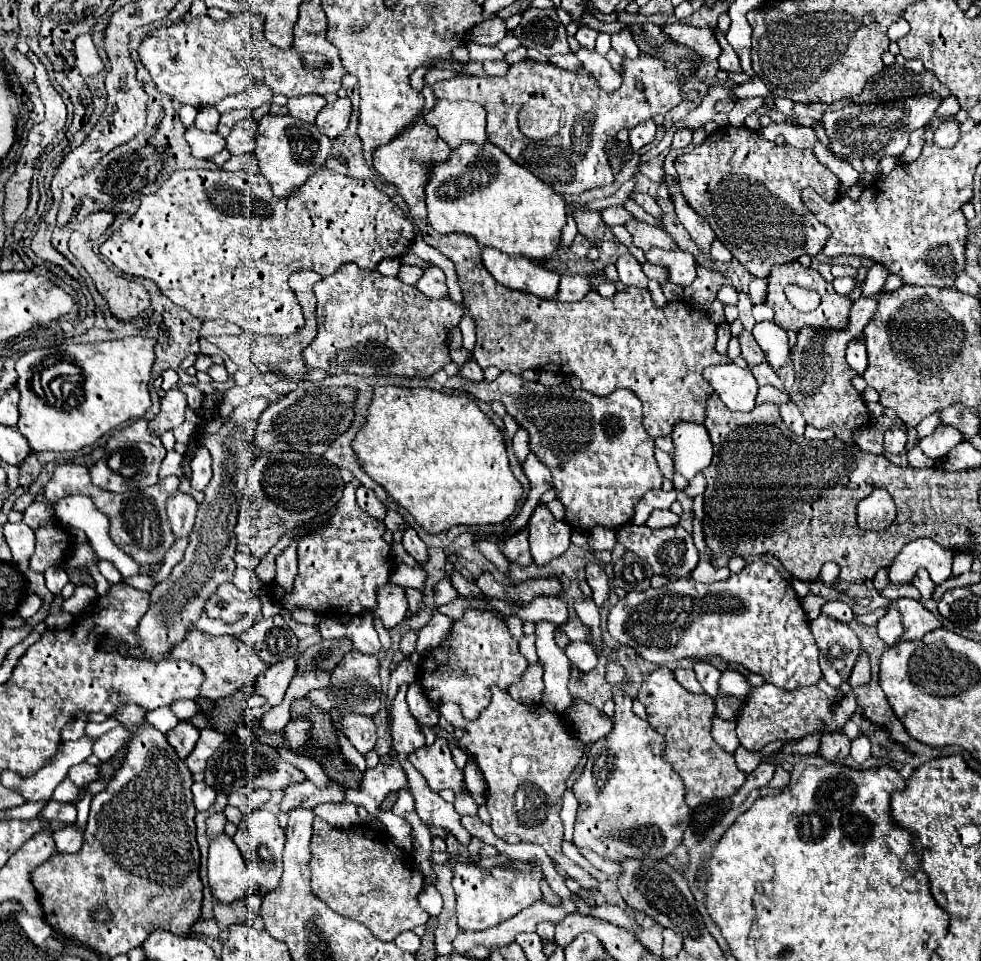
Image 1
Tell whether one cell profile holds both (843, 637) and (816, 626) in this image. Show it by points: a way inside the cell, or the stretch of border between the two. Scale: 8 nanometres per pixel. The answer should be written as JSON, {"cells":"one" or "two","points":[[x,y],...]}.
{"cells":"one","points":[[834,637]]}

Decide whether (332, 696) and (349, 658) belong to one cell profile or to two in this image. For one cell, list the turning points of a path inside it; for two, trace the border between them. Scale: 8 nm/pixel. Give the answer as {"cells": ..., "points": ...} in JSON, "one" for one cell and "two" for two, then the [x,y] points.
{"cells":"one","points":[[350,682]]}

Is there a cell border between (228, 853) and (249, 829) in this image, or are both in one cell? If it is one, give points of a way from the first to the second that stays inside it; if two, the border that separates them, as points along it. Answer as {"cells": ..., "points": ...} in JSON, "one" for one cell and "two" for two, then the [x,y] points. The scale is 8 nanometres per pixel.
{"cells":"two","points":[[234,839],[236,846],[239,846],[239,849],[241,850],[244,862],[248,867],[248,872],[252,874],[252,880],[256,882],[256,886]]}

